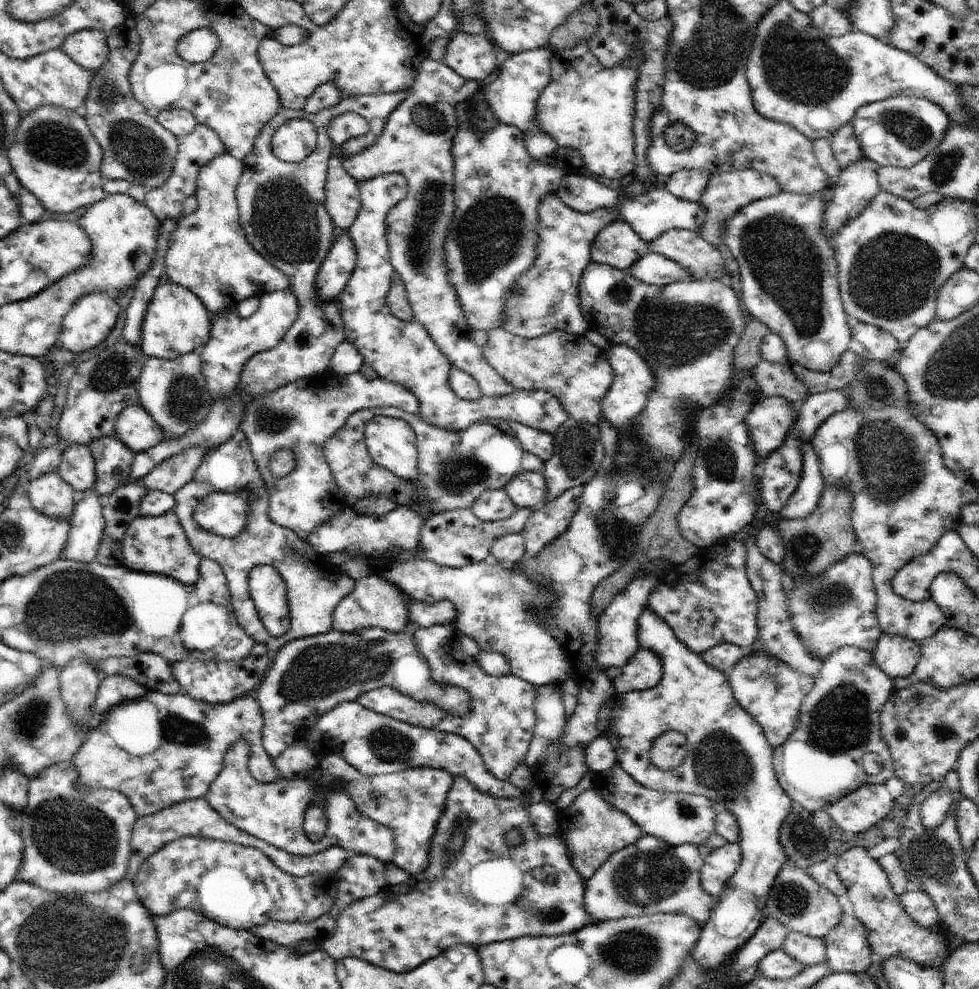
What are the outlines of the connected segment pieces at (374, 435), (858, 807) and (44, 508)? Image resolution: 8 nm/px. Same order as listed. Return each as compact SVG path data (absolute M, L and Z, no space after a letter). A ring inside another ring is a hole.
M374 416L366 425L365 441L375 463L404 480L418 480L417 440L405 420Z
M864 784L823 810L843 831L862 834L862 831L886 818L892 812L894 803L895 798L885 784Z
M58 473L44 474L28 484L26 496L31 507L48 518L68 520L73 515L77 498L75 490Z

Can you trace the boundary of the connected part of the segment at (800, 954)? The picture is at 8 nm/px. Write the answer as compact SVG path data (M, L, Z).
M790 931L781 949L804 966L815 965L826 960L825 940L798 931Z

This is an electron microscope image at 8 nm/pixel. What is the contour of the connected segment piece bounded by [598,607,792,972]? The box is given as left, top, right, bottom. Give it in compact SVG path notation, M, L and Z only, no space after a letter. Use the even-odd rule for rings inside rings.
M646 607L638 618L638 642L641 648L652 650L661 658L660 682L651 689L632 691L624 694L622 706L610 706L606 702L599 711L601 734L612 744L617 763L636 781L646 788L657 791L680 791L705 796L718 808L734 814L740 830L738 843L741 846L741 862L738 870L725 884L722 894L710 912L708 922L701 929L697 943L691 951L694 962L708 970L718 970L734 956L734 950L742 948L762 924L762 910L765 909L770 888L778 878L780 870L788 864L788 856L780 844L780 828L792 810L792 800L778 784L774 767L774 748L764 734L764 729L752 718L734 698L728 673L710 668L701 655L690 652L674 636L672 629L650 607ZM665 732L680 732L686 736L690 753L675 773L667 774L658 770L650 760L649 750L658 736Z

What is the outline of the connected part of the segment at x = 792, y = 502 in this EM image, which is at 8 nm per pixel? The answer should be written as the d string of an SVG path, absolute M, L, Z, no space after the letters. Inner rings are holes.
M800 440L800 450L802 450L802 478L792 494L790 500L784 504L780 515L784 520L803 519L818 506L823 488L825 486L822 474L820 474L820 464L816 450L811 442Z

